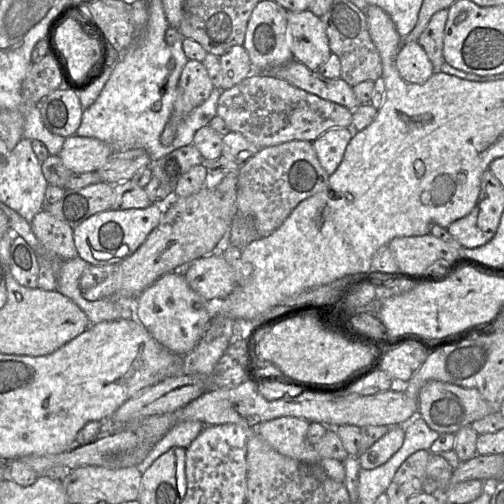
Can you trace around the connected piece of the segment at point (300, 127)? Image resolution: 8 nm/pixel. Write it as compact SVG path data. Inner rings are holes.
M253 72L239 84L222 92L217 103L217 116L224 120L230 132L242 134L248 141L263 149L293 140L314 142L332 128L349 128L352 125L353 110L319 98L285 80Z

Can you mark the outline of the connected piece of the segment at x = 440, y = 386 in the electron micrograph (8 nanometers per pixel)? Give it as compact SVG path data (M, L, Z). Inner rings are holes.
M428 381L418 395L417 416L425 420L427 425L439 434L456 434L461 428L471 425L494 412L492 406L483 398L475 388L445 383L441 381Z

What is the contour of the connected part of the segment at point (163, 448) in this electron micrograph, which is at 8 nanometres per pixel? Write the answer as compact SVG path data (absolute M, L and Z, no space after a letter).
M198 420L178 421L137 465L138 470L143 474L161 455L174 447L187 449L205 428L206 425Z

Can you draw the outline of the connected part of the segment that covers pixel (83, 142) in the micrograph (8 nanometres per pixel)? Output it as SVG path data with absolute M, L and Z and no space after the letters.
M72 135L65 138L58 156L70 171L95 172L113 152L107 143L97 138Z

